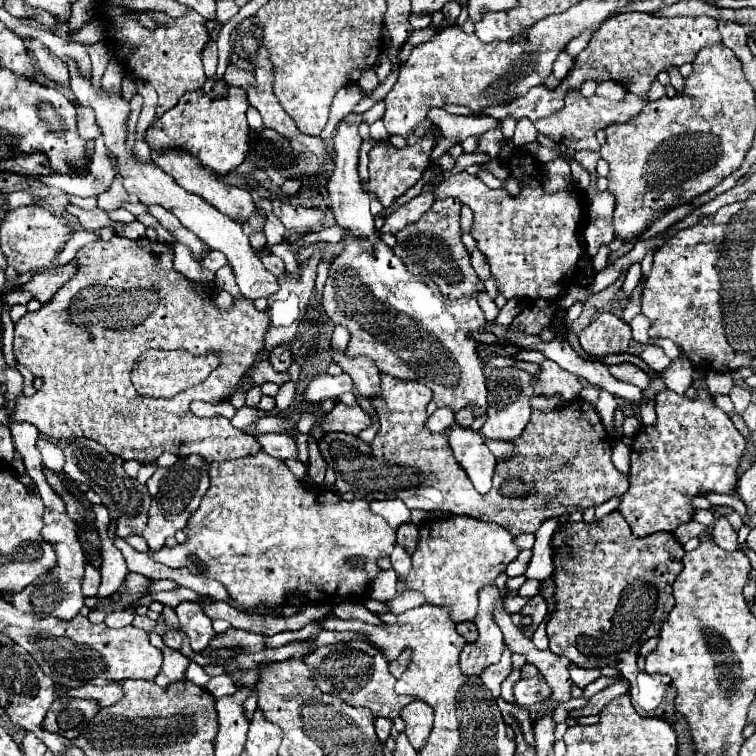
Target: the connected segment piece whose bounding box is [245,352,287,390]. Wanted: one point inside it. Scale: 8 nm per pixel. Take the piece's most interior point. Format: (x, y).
(259, 375)

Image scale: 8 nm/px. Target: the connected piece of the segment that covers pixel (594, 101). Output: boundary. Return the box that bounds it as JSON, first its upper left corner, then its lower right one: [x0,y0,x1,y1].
[535,92,649,152]

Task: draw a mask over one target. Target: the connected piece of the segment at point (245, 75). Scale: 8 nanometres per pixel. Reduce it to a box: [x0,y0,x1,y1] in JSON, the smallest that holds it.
[223,62,255,90]

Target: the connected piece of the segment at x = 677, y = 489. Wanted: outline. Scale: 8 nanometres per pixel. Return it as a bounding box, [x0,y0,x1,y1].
[619,380,747,536]

